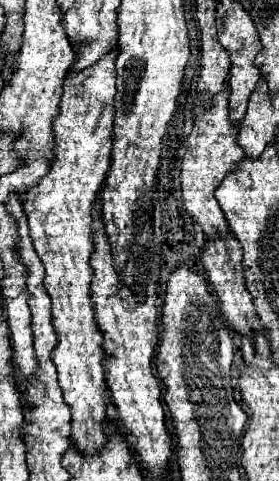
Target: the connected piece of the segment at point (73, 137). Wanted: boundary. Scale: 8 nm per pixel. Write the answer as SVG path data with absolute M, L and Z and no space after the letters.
M117 48L107 52L99 62L81 72L69 72L65 90L59 102L59 114L53 120L53 160L51 170L39 180L23 198L23 210L29 220L29 236L37 256L45 266L43 286L53 304L53 326L59 344L53 352L53 364L59 372L65 402L71 408L71 440L87 456L99 452L107 442L103 424L107 420L105 406L105 372L103 360L107 358L101 344L103 336L95 324L95 308L91 304L93 270L89 258L93 252L91 242L91 204L103 184L113 148L113 96L115 88L115 58Z

